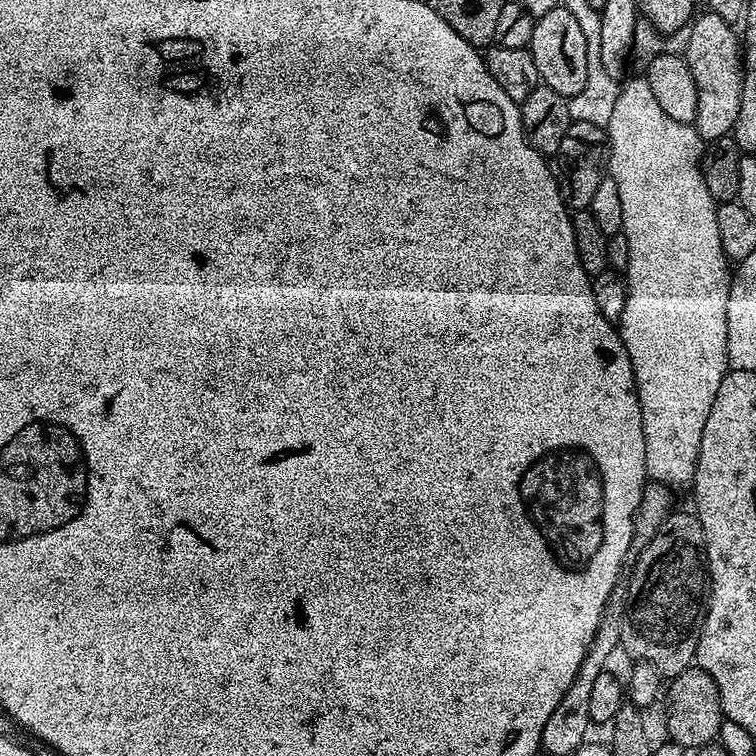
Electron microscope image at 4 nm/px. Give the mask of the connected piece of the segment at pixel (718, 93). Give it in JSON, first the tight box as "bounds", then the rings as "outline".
{"bounds":[682,11,742,142],"outline":[[[701,11],[691,21],[687,29],[688,41],[684,44],[682,55],[690,66],[694,80],[698,106],[694,127],[700,139],[705,142],[725,139],[735,129],[738,110],[742,102],[742,44],[734,33],[733,25],[722,22],[718,14]]]}

